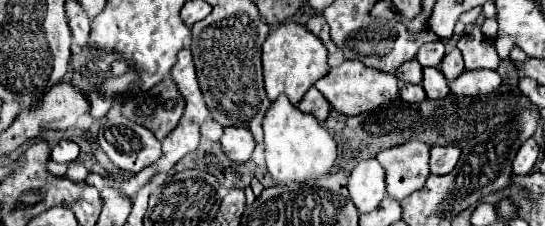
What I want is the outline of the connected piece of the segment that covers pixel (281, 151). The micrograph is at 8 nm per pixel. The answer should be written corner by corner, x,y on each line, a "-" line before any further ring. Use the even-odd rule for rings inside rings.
285,95
271,103
269,111
263,119
263,143
265,143
265,161
271,177
279,183
285,181
305,181
317,179
329,173
337,159
337,145
329,131
321,127
321,123
309,115
299,111
295,105
289,103

